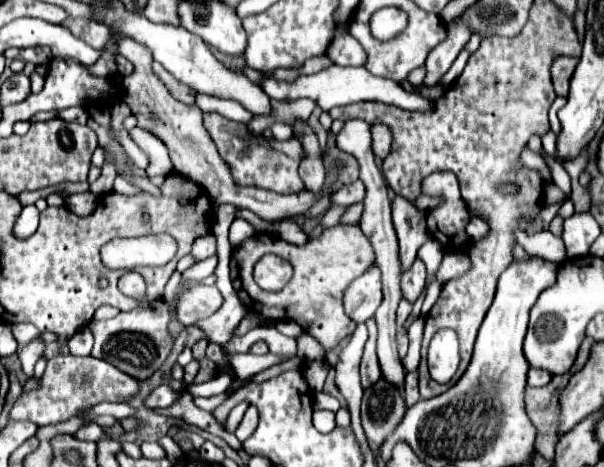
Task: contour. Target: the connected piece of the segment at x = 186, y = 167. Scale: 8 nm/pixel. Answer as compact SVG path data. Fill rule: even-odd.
M125 35L117 43L117 51L125 59L129 59L135 67L133 73L123 79L123 101L131 107L133 115L137 117L139 127L149 129L167 145L175 171L185 175L187 179L195 181L197 185L201 185L213 203L217 203L217 205L231 203L237 209L249 209L249 211L257 213L265 221L281 221L281 219L297 217L299 213L309 209L319 199L319 197L313 197L313 193L309 193L309 191L301 191L297 195L279 195L279 193L259 189L259 187L239 187L231 177L229 165L225 165L225 161L219 157L219 153L203 125L201 109L189 107L189 105L177 101L169 93L169 89L163 85L163 81L151 69L151 65L153 65L151 51L145 49L145 45L141 45Z

